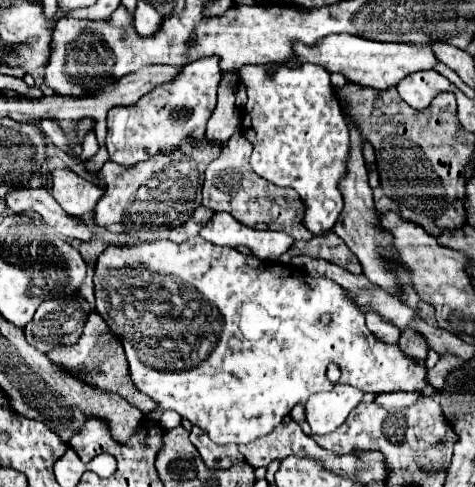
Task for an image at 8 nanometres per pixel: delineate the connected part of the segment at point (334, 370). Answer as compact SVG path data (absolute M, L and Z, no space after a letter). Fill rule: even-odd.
M330 364L327 377L333 381L335 388L329 392L319 392L307 398L303 404L305 420L311 426L313 434L329 434L339 428L345 418L357 408L359 402L347 402L347 386L339 383L341 372L336 364Z

